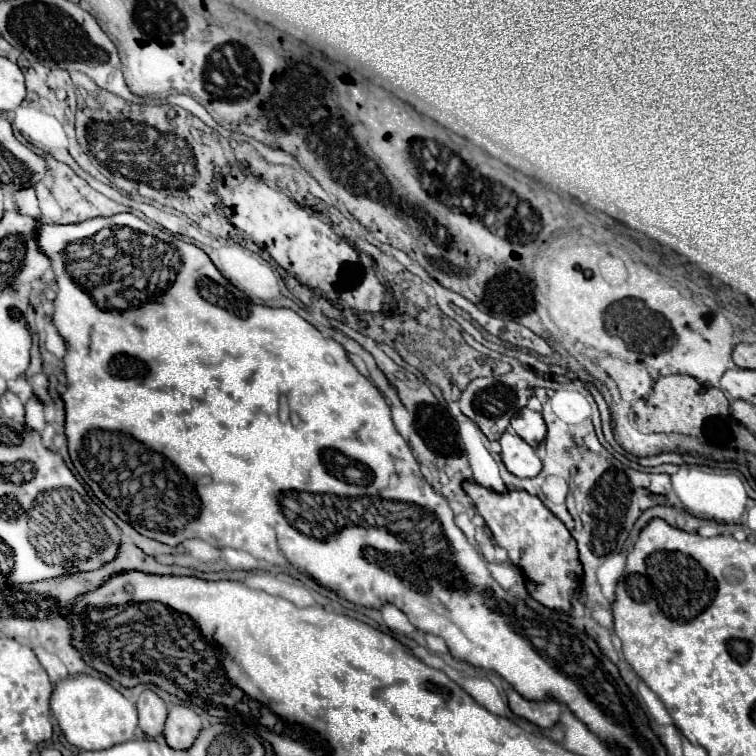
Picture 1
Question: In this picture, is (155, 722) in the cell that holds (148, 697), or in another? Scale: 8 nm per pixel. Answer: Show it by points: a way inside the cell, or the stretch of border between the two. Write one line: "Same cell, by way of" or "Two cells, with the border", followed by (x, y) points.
Same cell, by way of (157, 721)

